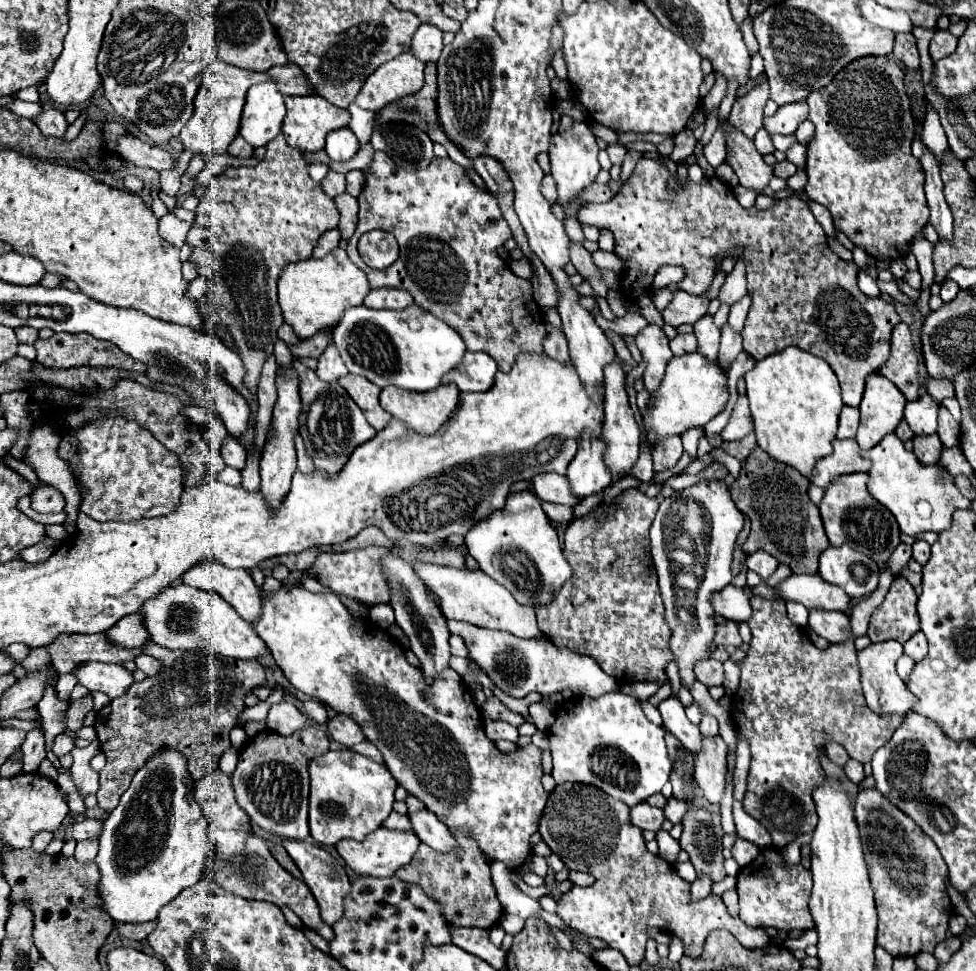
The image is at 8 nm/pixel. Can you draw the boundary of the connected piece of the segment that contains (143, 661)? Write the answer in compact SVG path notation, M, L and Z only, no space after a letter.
M139 655L137 659L135 659L135 663L137 663L137 667L141 669L141 671L145 671L145 675L157 675L161 669L163 669L163 665L161 665L161 661L159 659L155 659L155 657L151 657L151 655Z

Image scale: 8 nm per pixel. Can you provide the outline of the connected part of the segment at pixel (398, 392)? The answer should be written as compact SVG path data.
M453 383L439 385L435 391L427 391L427 393L405 391L399 387L383 387L381 391L381 407L389 411L395 419L405 421L409 427L413 427L421 435L433 435L453 413L457 399L459 399L459 391L457 391L457 385Z

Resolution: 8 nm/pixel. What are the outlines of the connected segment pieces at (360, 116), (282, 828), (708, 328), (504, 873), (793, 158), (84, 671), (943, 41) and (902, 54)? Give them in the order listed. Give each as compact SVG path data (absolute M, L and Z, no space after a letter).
M351 103L347 107L347 111L351 113L349 129L357 135L359 147L365 147L369 143L369 139L371 139L371 131L373 131L373 125L375 125L375 113L365 111L365 109L357 107L355 103Z
M307 727L305 731L289 737L277 735L275 731L261 731L257 737L247 741L245 749L239 753L237 769L231 775L237 803L261 829L291 839L307 839L307 765L313 757L327 753L329 747L329 737L317 727Z
M703 315L695 325L693 325L693 333L697 337L697 351L701 355L705 355L705 359L709 363L715 363L717 359L717 351L719 351L719 329L713 325L713 317L711 315Z
M493 863L491 867L491 877L493 877L493 887L503 910L509 914L515 914L523 919L538 917L547 922L550 926L555 926L565 932L567 926L556 914L551 914L541 909L539 902L519 891L513 881L511 881L511 871L503 867L503 863Z
M793 143L789 149L787 149L787 159L791 163L795 163L797 167L805 167L805 147L801 143Z
M85 663L75 671L75 677L89 691L101 691L109 695L109 699L125 695L135 681L131 671L109 663Z
M939 29L939 31L933 35L933 39L931 39L929 55L931 55L933 61L939 61L939 59L951 55L951 53L955 51L955 47L957 47L957 39L955 39L949 31Z
M897 33L895 35L895 49L893 55L903 61L907 69L919 69L919 53L915 47L915 37L911 33Z

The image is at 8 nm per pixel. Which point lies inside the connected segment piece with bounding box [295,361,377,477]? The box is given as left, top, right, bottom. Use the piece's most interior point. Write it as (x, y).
(332, 425)

